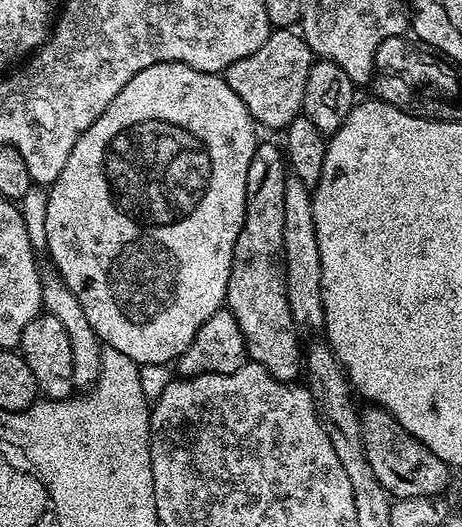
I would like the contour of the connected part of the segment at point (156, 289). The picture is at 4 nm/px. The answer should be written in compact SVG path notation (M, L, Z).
M164 62L137 72L132 82L128 82L128 86L124 86L124 90L112 98L108 110L104 110L104 114L100 114L100 118L96 118L96 122L92 122L92 126L80 134L76 146L72 146L72 154L68 154L68 162L64 162L64 170L60 170L60 178L56 178L56 182L48 188L46 248L54 259L53 267L68 290L76 294L76 302L80 302L92 330L96 330L98 339L105 347L128 354L128 358L140 366L177 361L184 350L188 350L192 338L196 338L196 330L200 330L200 326L204 326L204 322L208 322L208 318L212 318L212 314L225 305L232 254L236 238L244 226L248 166L260 143L260 137L254 131L254 119L248 114L244 102L236 98L236 90L232 90L232 86L228 86L221 75L201 72L187 64Z

